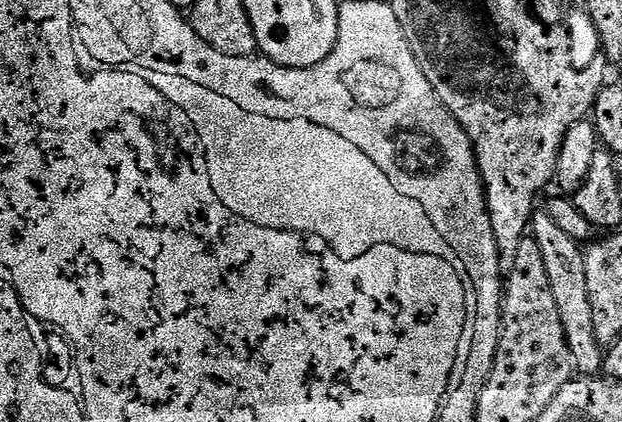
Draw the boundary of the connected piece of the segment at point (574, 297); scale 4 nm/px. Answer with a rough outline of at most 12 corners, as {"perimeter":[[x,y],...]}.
{"perimeter":[[534,211],[563,334],[580,375],[603,368],[582,245]]}

